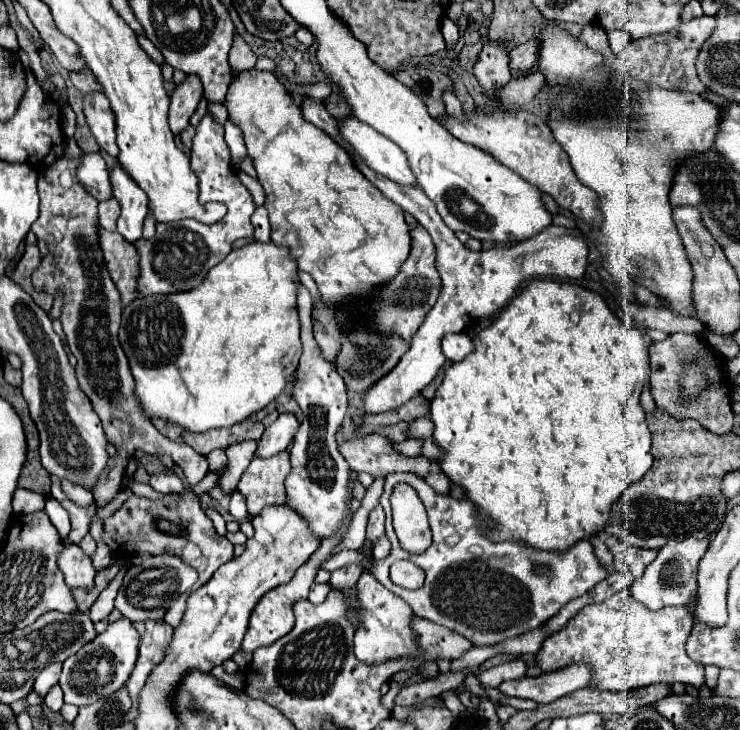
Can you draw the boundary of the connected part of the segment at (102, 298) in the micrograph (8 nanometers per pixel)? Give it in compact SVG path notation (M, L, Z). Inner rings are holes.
M60 158L58 162L54 162L46 172L40 174L38 178L38 194L40 194L40 218L32 224L32 232L38 238L38 248L40 248L40 266L36 268L36 272L32 274L32 284L38 292L48 292L52 296L62 294L64 302L62 302L62 314L60 314L60 322L66 334L66 342L70 352L76 356L78 364L76 364L76 378L78 384L82 388L82 392L88 396L88 400L92 402L94 412L100 416L106 440L116 446L116 456L108 460L108 468L104 468L104 476L100 476L100 480L92 486L92 494L94 494L94 502L96 506L106 506L120 490L120 482L122 482L122 474L126 470L128 458L136 452L142 450L146 454L156 454L156 452L164 452L170 454L172 460L182 468L186 482L190 488L194 488L208 472L208 460L200 454L196 454L190 446L182 444L182 442L172 442L166 436L162 436L152 422L148 420L148 416L144 416L144 412L140 412L140 400L136 400L136 392L134 392L134 380L132 380L132 372L126 360L126 354L118 342L118 326L120 326L120 294L104 266L104 258L102 258L102 250L98 246L98 200L94 196L90 196L86 190L82 190L82 184L76 180L76 168L80 166L80 158Z

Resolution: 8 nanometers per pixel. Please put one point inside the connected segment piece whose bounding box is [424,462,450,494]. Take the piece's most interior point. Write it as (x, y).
(436, 479)

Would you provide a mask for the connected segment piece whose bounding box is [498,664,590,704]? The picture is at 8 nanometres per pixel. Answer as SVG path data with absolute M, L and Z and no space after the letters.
M572 664L558 672L540 674L538 678L524 676L520 680L508 680L498 686L504 696L530 698L538 704L550 704L560 696L568 696L584 688L590 680L590 668L586 664Z

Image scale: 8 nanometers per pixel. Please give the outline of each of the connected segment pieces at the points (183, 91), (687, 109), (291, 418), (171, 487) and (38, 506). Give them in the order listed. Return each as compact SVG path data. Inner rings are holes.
M188 74L182 84L176 86L176 90L170 96L170 130L178 136L186 126L190 116L194 114L198 102L202 98L202 84L196 74Z
M648 88L644 92L634 92L634 120L630 122L634 126L632 132L622 132L618 128L618 122L612 118L612 120L582 120L580 124L576 122L566 122L562 120L558 114L556 114L556 120L552 120L552 132L554 132L554 138L556 142L560 142L560 146L564 148L564 152L570 156L570 164L572 164L572 170L574 174L578 176L578 180L592 188L596 194L598 194L598 200L600 200L600 210L602 210L602 216L604 216L604 224L602 224L602 234L606 238L606 244L610 248L614 248L614 270L616 274L620 274L622 278L626 280L632 280L634 284L640 284L644 288L648 288L652 294L656 294L658 298L664 298L672 312L676 316L692 316L692 266L690 266L690 260L686 256L686 250L684 250L684 244L682 244L682 238L678 236L678 230L676 230L676 224L672 220L672 208L670 208L670 202L668 202L668 192L670 192L670 184L672 184L672 178L674 178L674 168L678 166L678 162L686 156L692 156L696 152L706 152L712 148L712 140L716 140L716 132L718 132L718 126L720 126L720 106L718 104L712 104L710 100L702 98L700 94L692 94L692 92L668 92L668 90L662 90L662 88Z
M280 414L276 418L276 422L272 422L268 426L268 430L264 432L256 454L262 458L268 458L268 456L274 456L274 454L286 450L288 444L294 440L298 426L300 426L300 422L294 414Z
M150 474L148 482L156 492L180 492L184 490L184 482L176 474Z
M18 488L14 492L14 512L20 514L20 512L36 512L36 510L44 510L44 502L46 498L32 492L32 490L24 490L24 488Z

